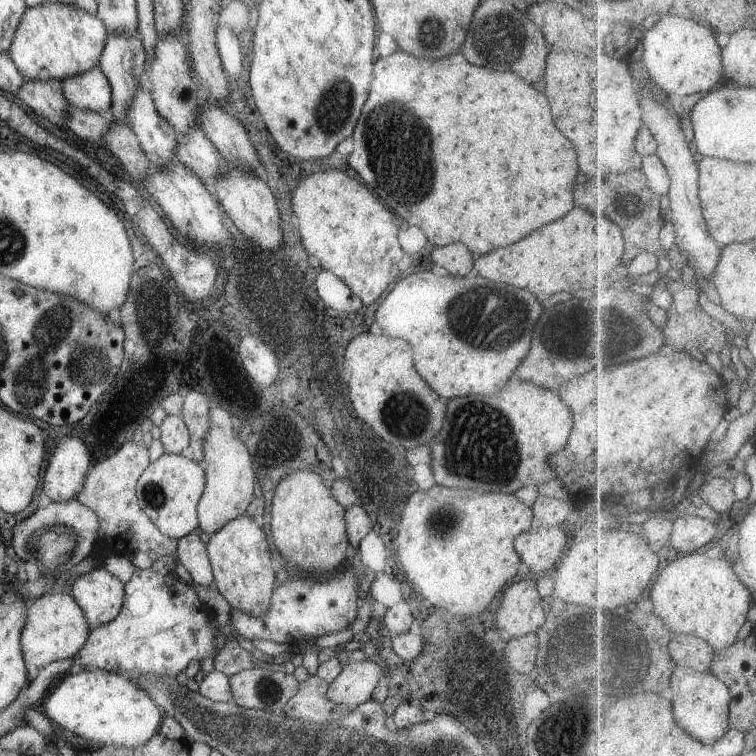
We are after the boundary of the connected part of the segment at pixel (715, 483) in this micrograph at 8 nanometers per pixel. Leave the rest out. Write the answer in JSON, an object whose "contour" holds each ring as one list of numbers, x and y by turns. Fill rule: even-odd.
{"contour":[[717,473,710,474,702,488,702,497,719,514,732,513,732,506,738,502,735,485,726,478,720,478]]}

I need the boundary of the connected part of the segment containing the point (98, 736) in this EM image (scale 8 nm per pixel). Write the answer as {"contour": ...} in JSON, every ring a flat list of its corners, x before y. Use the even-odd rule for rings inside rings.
{"contour":[[103,669,70,671,56,682,38,708,50,720,62,726,64,731,84,738,93,746,117,745,118,747,137,748,143,746,158,733,164,714,146,690,126,676,107,672]]}

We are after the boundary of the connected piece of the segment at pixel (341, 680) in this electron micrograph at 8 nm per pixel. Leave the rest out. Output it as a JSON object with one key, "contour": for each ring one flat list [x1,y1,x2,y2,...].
{"contour":[[372,660,348,663,329,684,327,698,335,704,356,708,372,699,372,693,382,676,380,666]]}

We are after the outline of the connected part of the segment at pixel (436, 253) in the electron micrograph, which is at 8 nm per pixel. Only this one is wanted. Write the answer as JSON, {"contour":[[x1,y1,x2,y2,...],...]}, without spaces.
{"contour":[[452,243,443,247,431,247,434,264,448,270,452,276,466,276,474,268,475,255,466,246]]}

